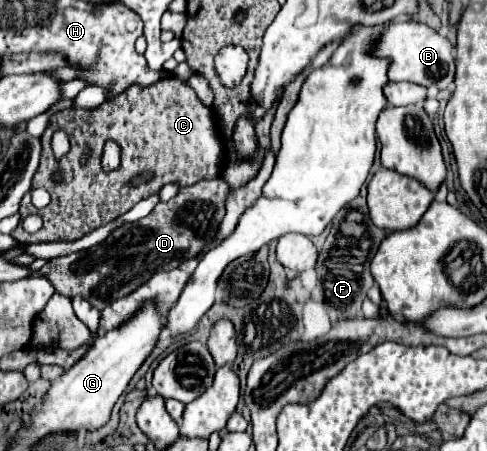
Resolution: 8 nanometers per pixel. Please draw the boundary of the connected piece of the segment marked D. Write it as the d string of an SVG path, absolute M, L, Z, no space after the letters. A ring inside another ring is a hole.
M222 178L202 180L190 188L182 188L166 204L160 202L150 212L150 216L132 224L124 224L94 248L52 258L38 270L38 274L46 276L58 294L68 298L82 296L98 310L104 310L116 298L136 290L152 274L172 270L180 262L198 256L202 248L210 244L220 220L224 218L226 192L228 184Z

